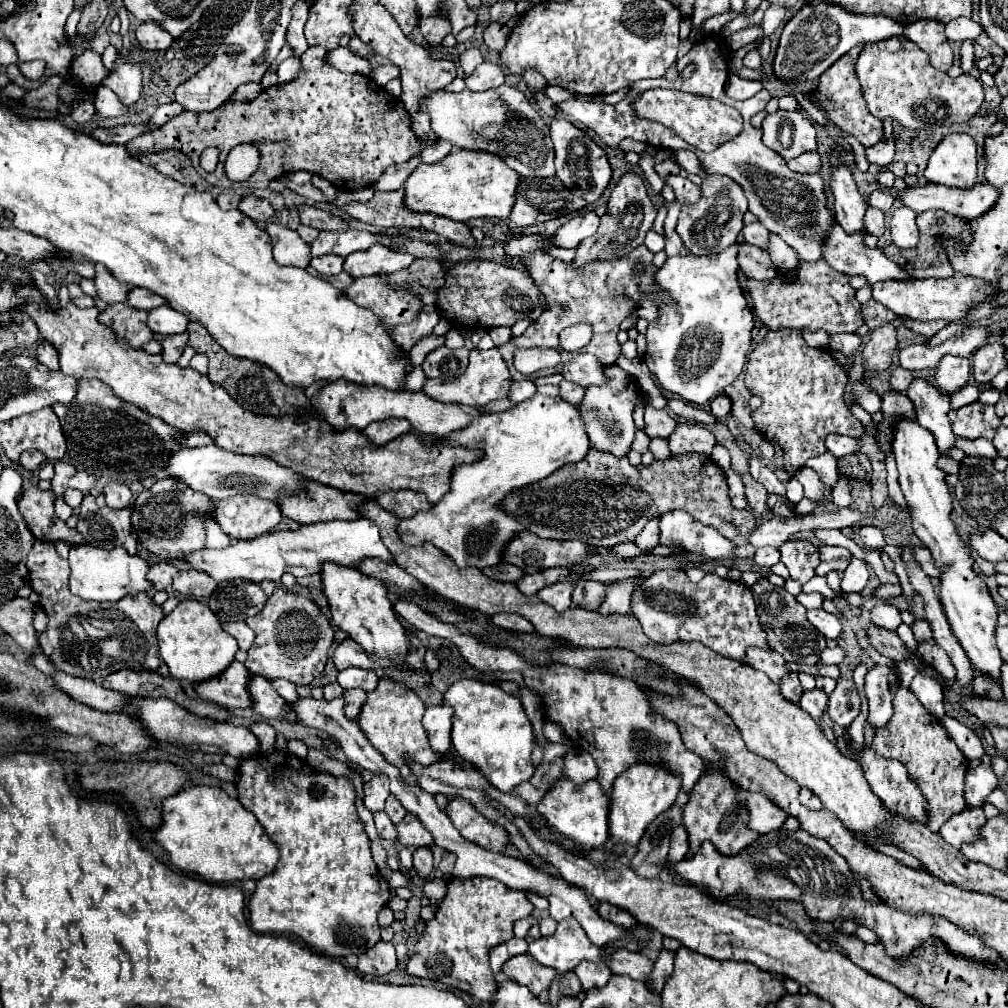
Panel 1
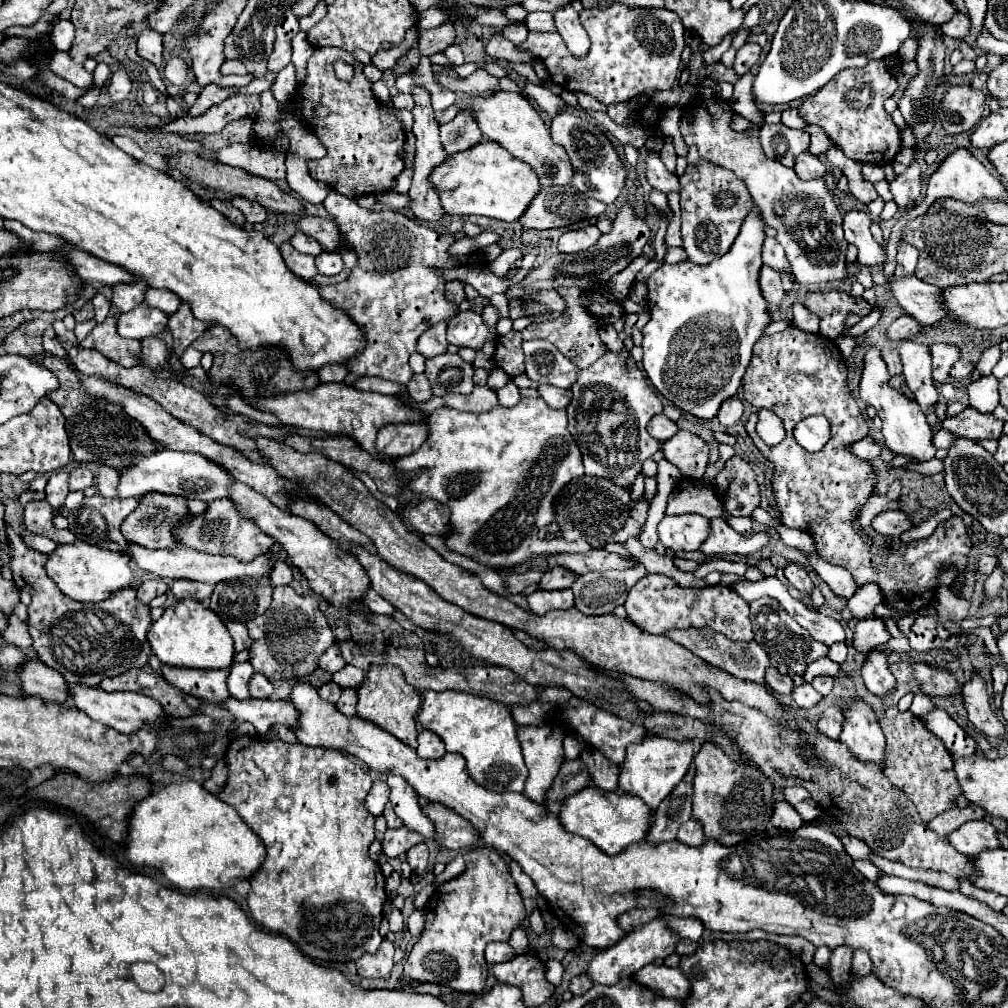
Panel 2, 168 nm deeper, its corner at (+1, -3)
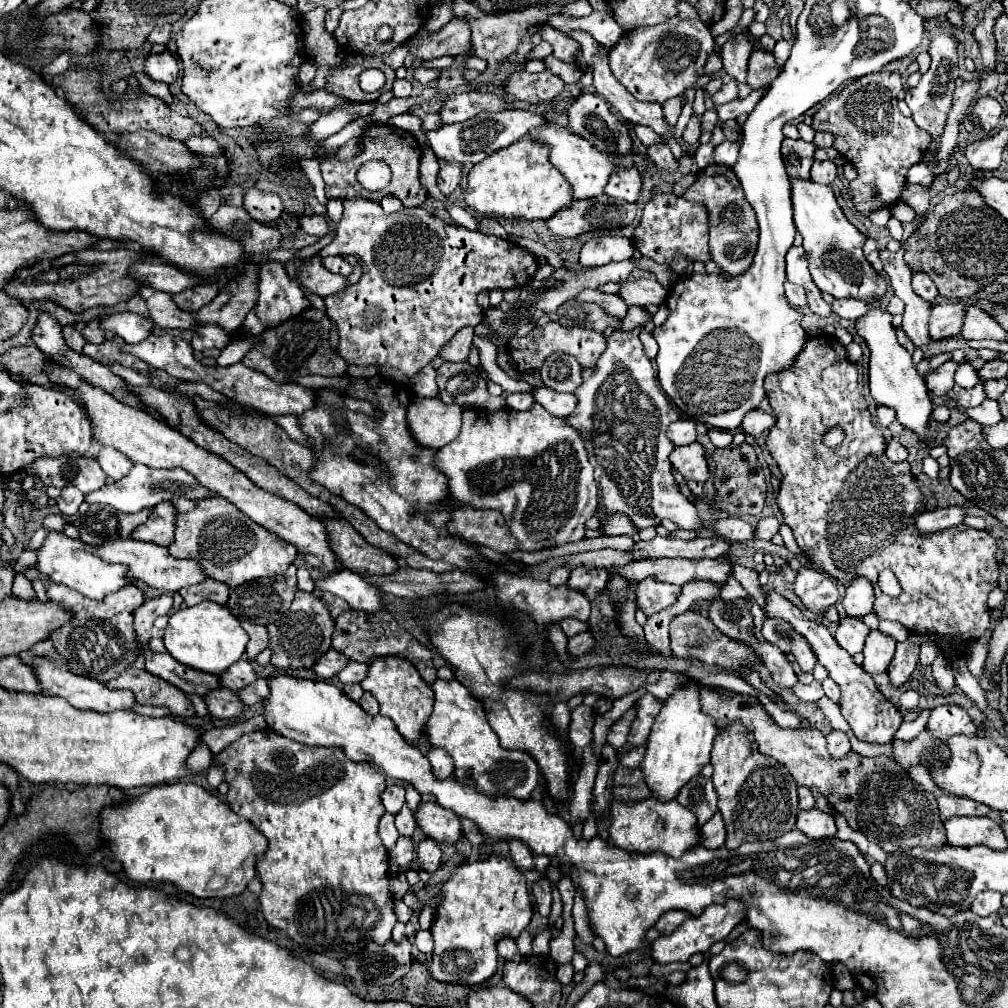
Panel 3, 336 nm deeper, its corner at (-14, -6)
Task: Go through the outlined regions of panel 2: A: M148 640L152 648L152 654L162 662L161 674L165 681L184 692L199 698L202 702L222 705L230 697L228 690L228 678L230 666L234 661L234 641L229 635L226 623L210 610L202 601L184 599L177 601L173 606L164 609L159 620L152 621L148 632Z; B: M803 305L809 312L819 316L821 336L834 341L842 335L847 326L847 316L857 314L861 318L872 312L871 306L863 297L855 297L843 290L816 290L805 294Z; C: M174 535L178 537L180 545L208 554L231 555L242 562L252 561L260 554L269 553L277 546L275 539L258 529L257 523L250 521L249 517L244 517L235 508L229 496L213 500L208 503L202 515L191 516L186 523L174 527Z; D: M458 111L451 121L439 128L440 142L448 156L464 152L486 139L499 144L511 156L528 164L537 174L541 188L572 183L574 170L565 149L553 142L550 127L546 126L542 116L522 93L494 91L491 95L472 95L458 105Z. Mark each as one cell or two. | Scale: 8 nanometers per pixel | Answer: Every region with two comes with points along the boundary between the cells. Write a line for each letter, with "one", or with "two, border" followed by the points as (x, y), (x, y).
A: two, border (163, 665), (172, 665), (175, 668), (229, 668)
B: one
C: one
D: two, border (459, 112), (466, 110), (471, 115), (484, 138)

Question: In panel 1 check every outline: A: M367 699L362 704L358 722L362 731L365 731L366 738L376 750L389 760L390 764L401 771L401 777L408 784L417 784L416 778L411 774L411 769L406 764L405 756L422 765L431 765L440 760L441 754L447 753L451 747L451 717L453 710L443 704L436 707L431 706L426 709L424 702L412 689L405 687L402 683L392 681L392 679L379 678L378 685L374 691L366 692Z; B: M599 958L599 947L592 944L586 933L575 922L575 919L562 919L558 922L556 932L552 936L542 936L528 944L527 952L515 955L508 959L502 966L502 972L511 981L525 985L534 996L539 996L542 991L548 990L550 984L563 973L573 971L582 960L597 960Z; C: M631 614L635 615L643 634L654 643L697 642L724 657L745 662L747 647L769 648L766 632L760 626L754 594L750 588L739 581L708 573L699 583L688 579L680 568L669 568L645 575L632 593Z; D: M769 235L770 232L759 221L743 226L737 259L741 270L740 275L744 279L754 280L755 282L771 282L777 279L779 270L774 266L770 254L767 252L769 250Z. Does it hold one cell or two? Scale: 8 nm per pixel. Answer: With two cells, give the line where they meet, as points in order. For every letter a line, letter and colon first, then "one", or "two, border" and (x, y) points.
A: two, border (425, 708), (421, 718), (421, 725), (425, 730), (430, 748), (435, 753), (440, 754)
B: two, border (526, 952), (539, 962), (552, 968), (558, 974)
C: one
D: two, border (741, 241), (754, 245), (766, 250)

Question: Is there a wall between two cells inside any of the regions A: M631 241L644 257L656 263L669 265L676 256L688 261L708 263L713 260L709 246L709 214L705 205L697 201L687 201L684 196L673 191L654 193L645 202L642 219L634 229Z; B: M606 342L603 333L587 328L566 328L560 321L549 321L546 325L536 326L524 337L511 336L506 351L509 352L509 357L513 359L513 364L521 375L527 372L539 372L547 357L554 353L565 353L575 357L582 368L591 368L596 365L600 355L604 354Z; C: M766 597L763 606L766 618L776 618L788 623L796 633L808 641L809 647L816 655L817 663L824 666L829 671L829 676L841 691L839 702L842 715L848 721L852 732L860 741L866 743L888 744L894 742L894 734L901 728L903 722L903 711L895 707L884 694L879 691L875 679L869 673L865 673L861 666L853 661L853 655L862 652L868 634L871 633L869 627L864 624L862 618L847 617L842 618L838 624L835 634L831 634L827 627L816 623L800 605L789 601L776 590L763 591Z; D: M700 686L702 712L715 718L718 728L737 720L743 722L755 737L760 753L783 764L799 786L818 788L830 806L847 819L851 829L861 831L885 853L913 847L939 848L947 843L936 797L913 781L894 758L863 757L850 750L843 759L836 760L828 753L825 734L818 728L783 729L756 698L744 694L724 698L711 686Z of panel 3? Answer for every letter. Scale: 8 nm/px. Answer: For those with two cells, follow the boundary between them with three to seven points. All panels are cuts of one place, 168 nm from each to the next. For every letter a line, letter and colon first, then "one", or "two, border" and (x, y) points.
A: one
B: one
C: two, border (834, 635), (835, 640), (852, 656)
D: one

